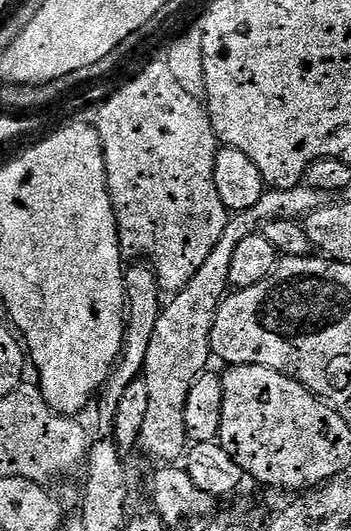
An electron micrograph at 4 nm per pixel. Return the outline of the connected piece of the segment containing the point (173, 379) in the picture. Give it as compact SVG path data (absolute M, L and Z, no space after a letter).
M301 184L285 190L265 189L264 195L254 204L254 208L233 213L229 217L226 228L214 244L214 252L206 256L202 268L194 272L194 280L186 284L171 299L172 302L163 307L158 316L158 324L154 324L154 336L150 336L150 348L146 348L146 364L142 379L147 389L147 411L142 421L139 449L144 449L160 464L176 464L185 457L189 445L186 433L186 396L190 396L190 388L201 374L209 369L208 358L212 353L212 329L216 319L216 310L229 293L228 276L230 259L234 256L234 248L246 236L257 233L265 222L274 220L303 220L325 205L325 195L318 194L307 184Z

